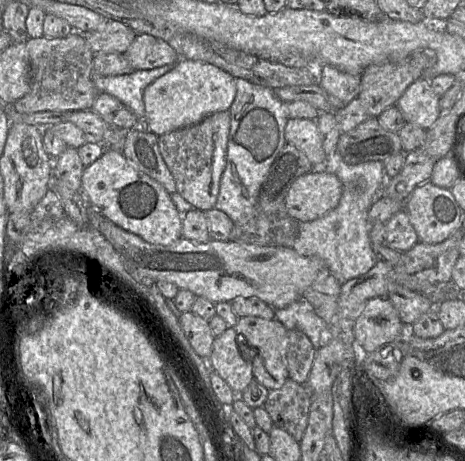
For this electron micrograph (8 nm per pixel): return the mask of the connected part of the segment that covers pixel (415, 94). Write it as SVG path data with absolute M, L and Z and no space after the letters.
M420 78L405 90L395 106L407 123L427 130L441 114L439 98L433 92L429 79Z

